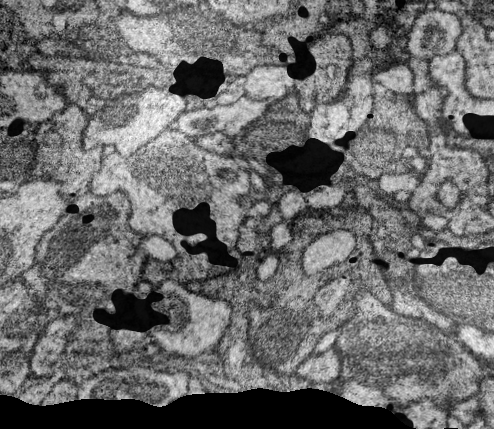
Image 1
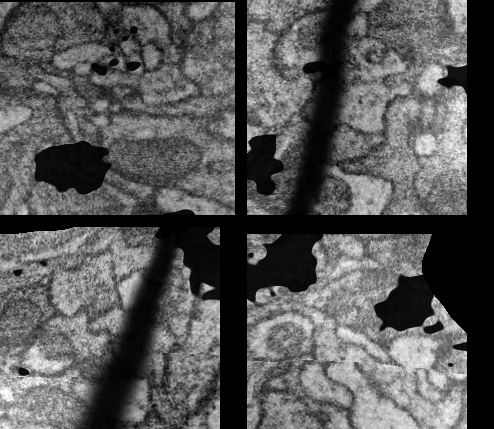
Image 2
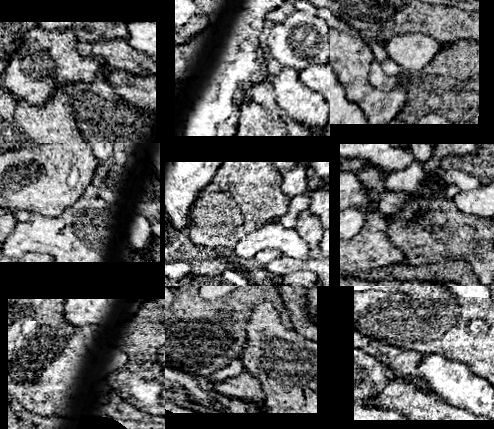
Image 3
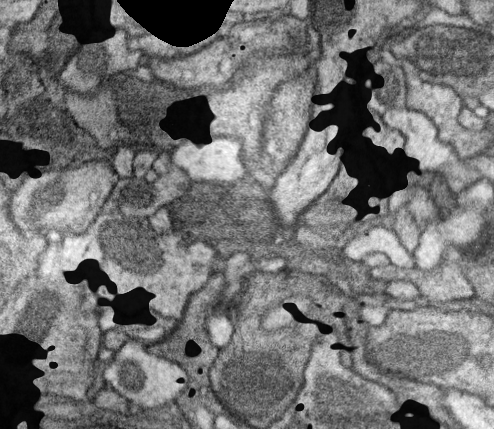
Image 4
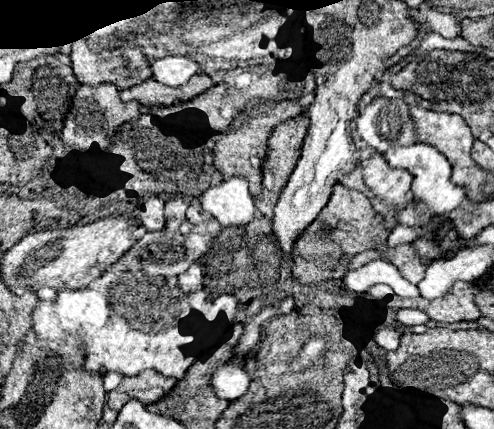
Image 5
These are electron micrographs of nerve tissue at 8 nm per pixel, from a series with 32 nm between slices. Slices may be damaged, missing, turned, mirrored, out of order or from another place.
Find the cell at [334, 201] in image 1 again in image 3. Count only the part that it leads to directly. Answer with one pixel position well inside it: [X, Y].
[176, 271]

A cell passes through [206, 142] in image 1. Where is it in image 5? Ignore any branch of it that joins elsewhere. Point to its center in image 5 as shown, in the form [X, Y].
[191, 280]

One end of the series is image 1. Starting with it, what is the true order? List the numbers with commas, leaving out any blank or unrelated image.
1, 2, 3, 4, 5

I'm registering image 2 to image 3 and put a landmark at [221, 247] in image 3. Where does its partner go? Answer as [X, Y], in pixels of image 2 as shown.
[35, 61]

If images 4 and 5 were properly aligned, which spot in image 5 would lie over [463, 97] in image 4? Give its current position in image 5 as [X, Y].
[473, 126]

